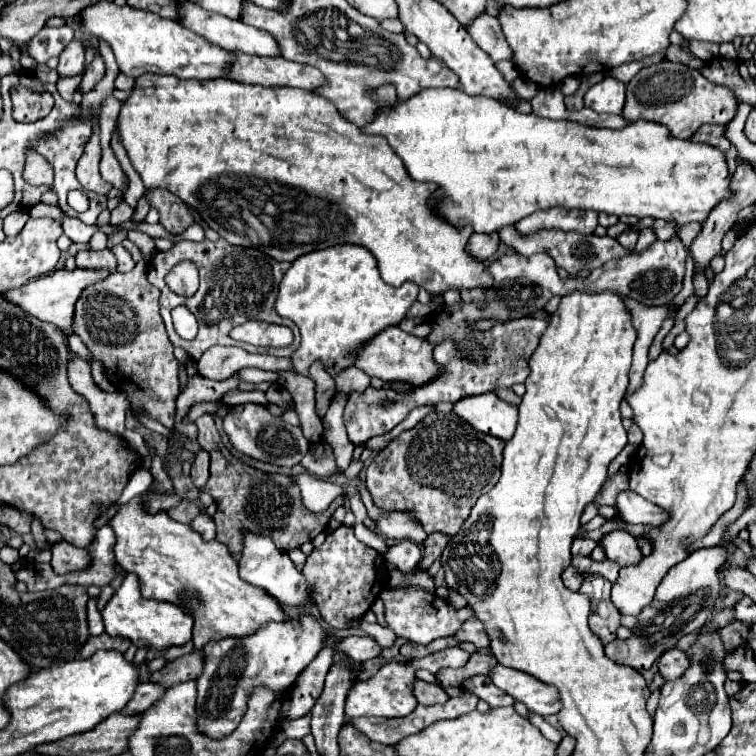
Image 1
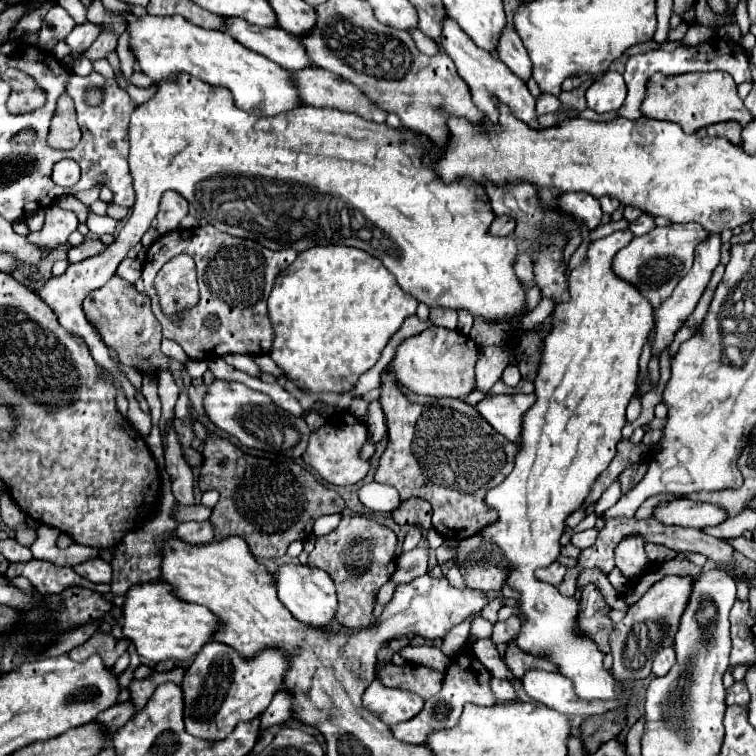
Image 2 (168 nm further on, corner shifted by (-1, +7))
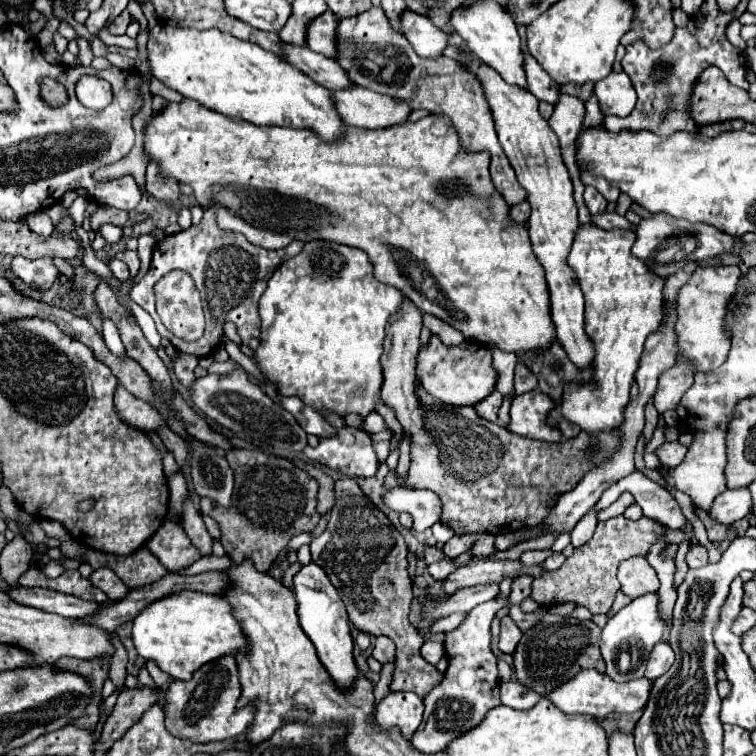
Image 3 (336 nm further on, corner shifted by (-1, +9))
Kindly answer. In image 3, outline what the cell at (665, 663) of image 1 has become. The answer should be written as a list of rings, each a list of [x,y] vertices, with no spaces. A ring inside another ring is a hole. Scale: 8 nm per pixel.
[[[656,644],[650,658],[648,658],[648,664],[646,664],[646,678],[650,680],[656,680],[658,676],[666,674],[670,670],[670,666],[674,664],[674,652],[668,644]]]

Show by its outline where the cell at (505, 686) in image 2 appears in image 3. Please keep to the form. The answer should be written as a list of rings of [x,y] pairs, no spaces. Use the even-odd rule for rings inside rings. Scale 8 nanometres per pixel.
[[[518,682],[500,684],[500,696],[502,696],[502,704],[510,706],[514,710],[528,710],[542,698],[534,690],[526,688],[526,686],[518,684]]]

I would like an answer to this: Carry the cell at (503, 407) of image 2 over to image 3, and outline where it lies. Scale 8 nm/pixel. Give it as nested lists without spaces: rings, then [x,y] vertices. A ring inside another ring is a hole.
[[[532,390],[520,396],[514,396],[510,408],[510,432],[518,436],[544,440],[544,442],[560,442],[562,432],[558,428],[548,426],[548,414],[554,408],[554,400],[540,390]]]

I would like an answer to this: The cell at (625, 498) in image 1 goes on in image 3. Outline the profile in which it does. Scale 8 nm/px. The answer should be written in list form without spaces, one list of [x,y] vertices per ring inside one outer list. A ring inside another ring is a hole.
[[[736,488],[722,492],[710,510],[710,516],[726,526],[734,524],[736,520],[748,516],[752,512],[752,496],[748,488]]]

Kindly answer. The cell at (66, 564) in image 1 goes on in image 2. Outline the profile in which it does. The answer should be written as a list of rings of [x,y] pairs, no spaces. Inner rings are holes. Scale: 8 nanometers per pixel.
[[[90,558],[86,562],[74,564],[72,566],[78,574],[82,574],[84,578],[92,580],[92,582],[110,582],[112,578],[112,570],[110,564],[106,564],[102,558]]]

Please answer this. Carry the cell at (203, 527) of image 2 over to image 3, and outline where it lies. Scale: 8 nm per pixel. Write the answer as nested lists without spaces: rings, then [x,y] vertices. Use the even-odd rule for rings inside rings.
[[[164,522],[162,528],[148,540],[146,548],[166,566],[168,572],[178,572],[194,564],[200,556],[198,550],[190,544],[184,528],[176,522]]]

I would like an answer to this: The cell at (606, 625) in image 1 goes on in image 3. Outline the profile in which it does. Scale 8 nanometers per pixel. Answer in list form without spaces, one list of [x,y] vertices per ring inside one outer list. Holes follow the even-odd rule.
[[[566,618],[566,622],[536,624],[528,632],[524,632],[514,652],[514,670],[516,670],[518,682],[532,688],[540,696],[546,696],[548,692],[572,680],[578,672],[586,668],[604,672],[606,664],[602,664],[602,656],[598,648],[600,632],[602,630],[594,622],[574,622],[570,618]]]

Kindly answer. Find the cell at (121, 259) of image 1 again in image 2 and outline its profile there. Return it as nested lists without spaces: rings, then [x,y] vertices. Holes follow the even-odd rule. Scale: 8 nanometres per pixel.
[[[124,258],[122,260],[122,264],[118,266],[118,270],[116,270],[116,274],[118,276],[122,276],[122,278],[126,278],[128,282],[136,282],[138,278],[140,278],[140,274],[142,274],[142,262],[136,258],[136,260],[130,260],[130,258]]]

